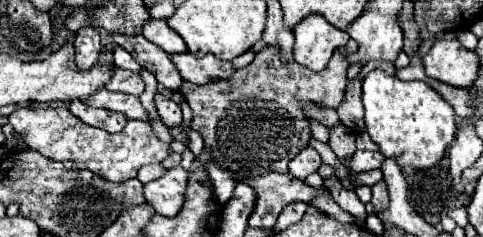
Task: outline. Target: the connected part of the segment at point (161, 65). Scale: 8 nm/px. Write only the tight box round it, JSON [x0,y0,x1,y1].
[109,34,183,92]

